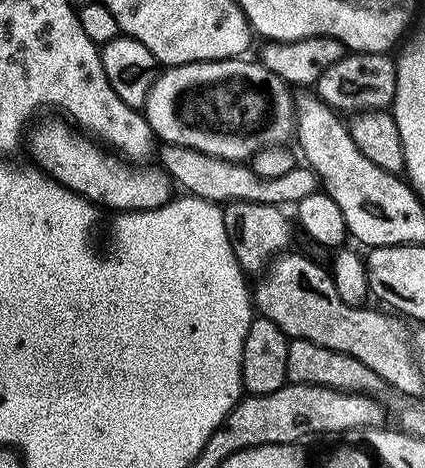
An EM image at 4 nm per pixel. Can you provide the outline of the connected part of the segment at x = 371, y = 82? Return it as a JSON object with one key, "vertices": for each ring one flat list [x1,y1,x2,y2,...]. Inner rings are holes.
{"vertices":[[346,52,339,59,339,63,331,63,323,75,319,75,315,86,316,96,320,97,330,109,337,110,338,114,356,115,358,113,371,113,385,111,393,104,393,96,397,90,397,67,394,58,389,53,354,53]]}

